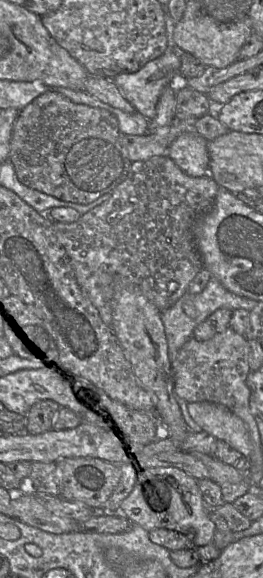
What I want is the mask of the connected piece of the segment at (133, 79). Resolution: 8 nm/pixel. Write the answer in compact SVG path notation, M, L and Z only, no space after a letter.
M169 48L138 71L118 74L112 80L136 111L150 121L163 89L181 81L179 51Z

